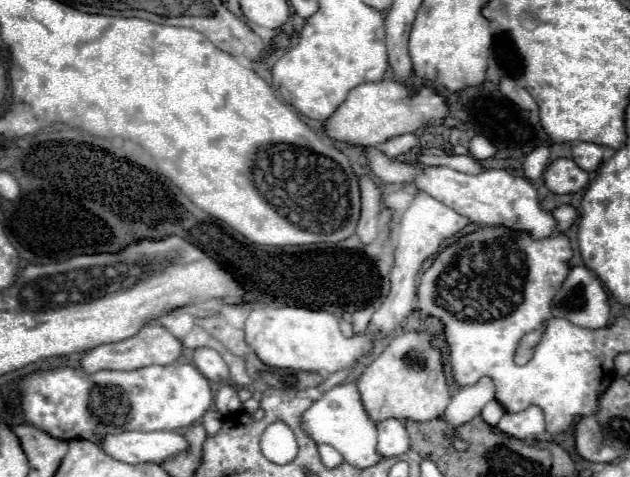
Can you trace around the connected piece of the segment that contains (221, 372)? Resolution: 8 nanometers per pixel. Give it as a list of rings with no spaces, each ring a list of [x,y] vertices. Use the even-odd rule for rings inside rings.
[[[210,347],[196,349],[192,361],[206,375],[206,379],[210,379],[210,381],[224,381],[224,379],[230,377],[228,365],[224,363],[224,359],[220,357],[218,351],[214,351]]]

